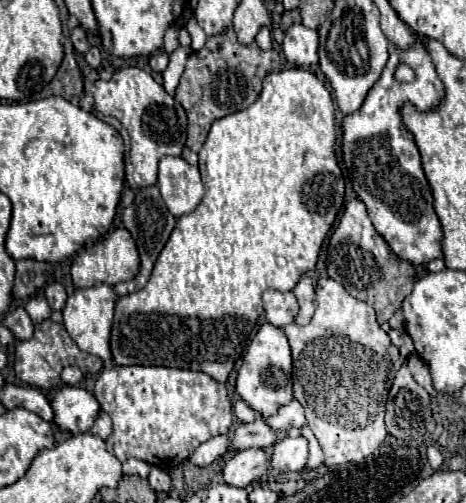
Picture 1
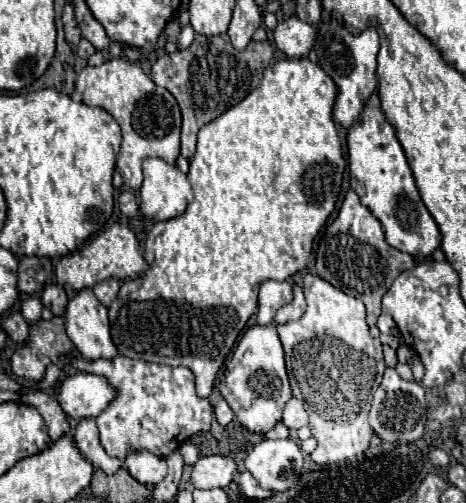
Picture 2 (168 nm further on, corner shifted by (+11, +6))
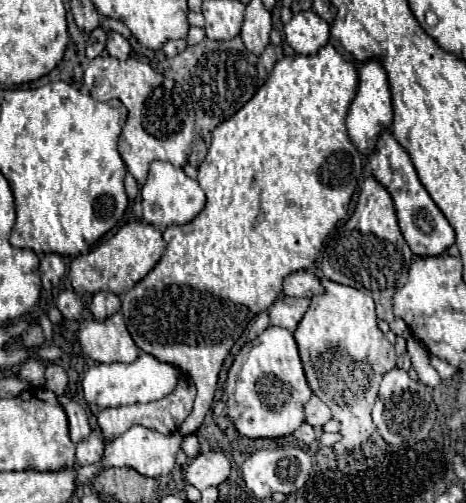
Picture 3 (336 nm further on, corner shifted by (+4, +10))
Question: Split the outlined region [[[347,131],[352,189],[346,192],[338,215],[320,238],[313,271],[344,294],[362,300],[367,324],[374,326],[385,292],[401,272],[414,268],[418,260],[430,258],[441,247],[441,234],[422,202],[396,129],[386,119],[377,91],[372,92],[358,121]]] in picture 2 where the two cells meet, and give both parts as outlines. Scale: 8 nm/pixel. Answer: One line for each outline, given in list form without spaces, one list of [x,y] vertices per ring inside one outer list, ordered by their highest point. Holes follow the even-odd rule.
[[[377,91],[372,92],[358,121],[347,131],[346,157],[351,190],[358,194],[360,203],[380,221],[386,243],[412,255],[417,261],[430,258],[441,247],[441,234],[422,202],[414,175],[396,136],[396,129],[386,119]]]
[[[348,190],[343,201],[338,215],[320,238],[313,271],[344,294],[362,300],[367,312],[367,324],[374,326],[381,315],[381,301],[385,292],[401,272],[414,268],[417,260],[386,243],[380,221],[360,203],[354,190]]]

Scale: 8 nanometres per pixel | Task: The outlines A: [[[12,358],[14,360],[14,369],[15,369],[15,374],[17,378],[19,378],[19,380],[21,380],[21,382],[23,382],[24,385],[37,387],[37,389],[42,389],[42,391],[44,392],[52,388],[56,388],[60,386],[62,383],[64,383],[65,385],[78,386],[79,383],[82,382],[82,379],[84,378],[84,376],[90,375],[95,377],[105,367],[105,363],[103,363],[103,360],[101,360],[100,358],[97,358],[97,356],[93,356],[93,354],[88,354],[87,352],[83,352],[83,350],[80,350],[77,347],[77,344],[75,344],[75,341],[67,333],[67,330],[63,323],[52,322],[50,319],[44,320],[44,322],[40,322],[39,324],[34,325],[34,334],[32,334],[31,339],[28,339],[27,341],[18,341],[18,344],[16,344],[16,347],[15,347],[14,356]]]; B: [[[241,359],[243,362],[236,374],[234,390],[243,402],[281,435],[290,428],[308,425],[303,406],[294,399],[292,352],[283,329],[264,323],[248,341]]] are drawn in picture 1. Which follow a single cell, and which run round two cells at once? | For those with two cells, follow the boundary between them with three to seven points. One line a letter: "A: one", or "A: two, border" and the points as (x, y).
A: two, border (85, 375), (74, 365), (67, 365), (59, 374), (62, 382)
B: two, border (293, 399), (282, 405), (275, 413), (265, 419)

